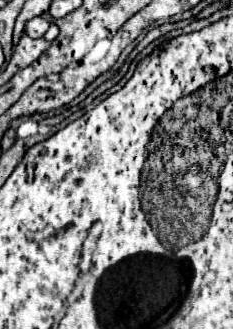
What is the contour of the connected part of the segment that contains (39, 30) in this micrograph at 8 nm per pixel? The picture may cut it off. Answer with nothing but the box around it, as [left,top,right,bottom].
[25,16,49,38]

